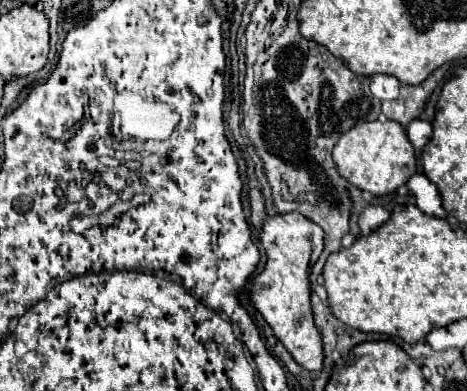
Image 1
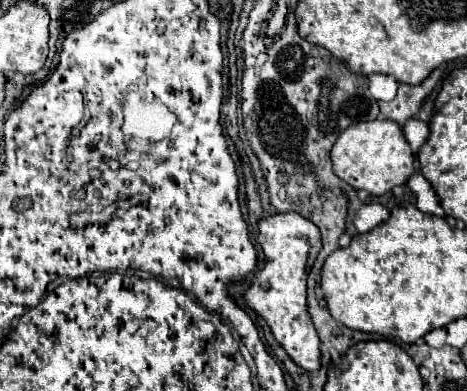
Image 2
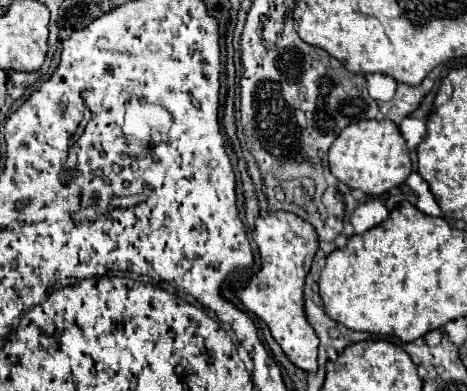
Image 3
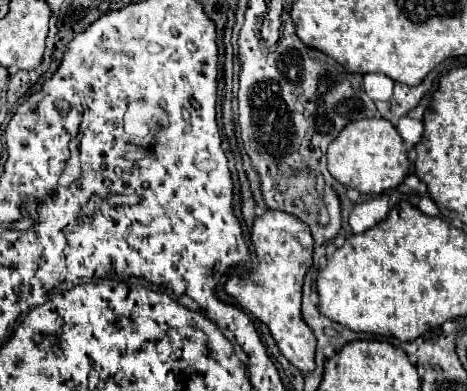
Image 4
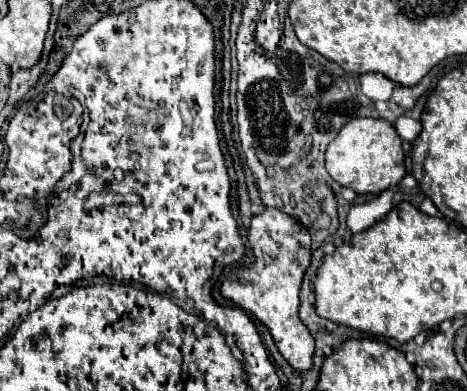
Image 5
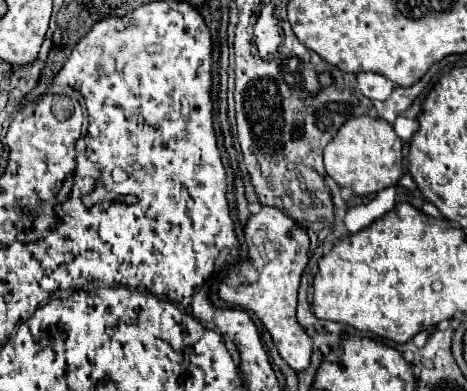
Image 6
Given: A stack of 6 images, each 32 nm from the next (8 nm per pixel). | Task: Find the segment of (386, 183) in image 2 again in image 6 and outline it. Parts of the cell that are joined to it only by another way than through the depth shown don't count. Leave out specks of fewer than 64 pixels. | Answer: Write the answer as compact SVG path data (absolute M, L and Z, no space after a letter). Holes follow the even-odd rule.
M356 116L348 120L338 130L334 140L326 146L324 166L330 178L334 178L340 186L350 188L354 194L378 194L388 186L396 186L404 174L402 140L396 136L394 128L386 120L372 116Z

